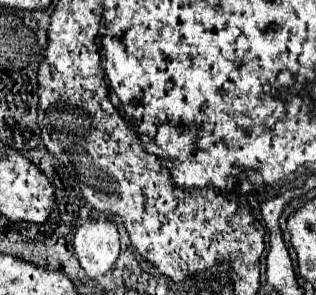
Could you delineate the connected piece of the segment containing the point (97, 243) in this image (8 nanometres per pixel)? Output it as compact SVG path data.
M87 220L75 234L75 254L89 278L113 268L119 256L119 232L113 220Z

